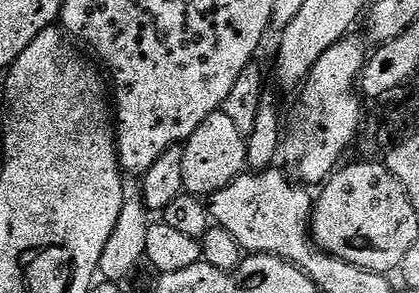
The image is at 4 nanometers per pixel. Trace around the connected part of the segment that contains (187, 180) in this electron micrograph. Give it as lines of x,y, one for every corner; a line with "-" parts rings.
221,113
210,115
187,139
183,147
185,170
183,190
186,194
200,197
216,195
225,185
233,182
238,175
244,174
247,167
247,141
237,133
233,121

